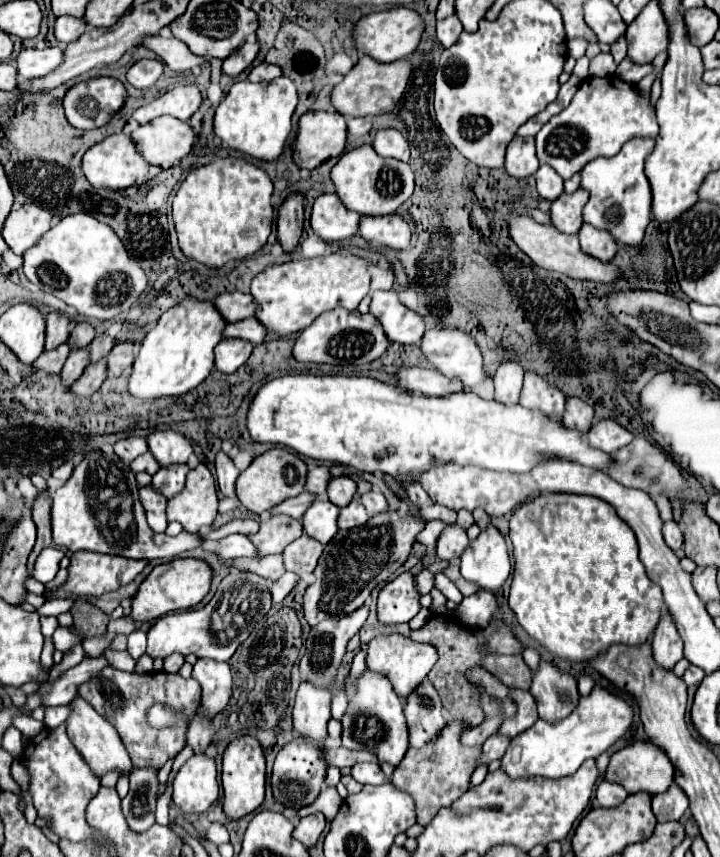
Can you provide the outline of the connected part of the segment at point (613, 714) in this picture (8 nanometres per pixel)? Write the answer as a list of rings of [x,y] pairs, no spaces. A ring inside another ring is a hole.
[[[594,687],[588,697],[580,697],[578,709],[566,717],[566,721],[558,721],[558,725],[550,725],[538,719],[530,729],[514,737],[502,757],[500,769],[510,779],[530,779],[530,777],[546,777],[560,779],[572,775],[586,759],[598,757],[612,743],[616,743],[626,729],[632,725],[632,707],[608,693],[602,687]]]

